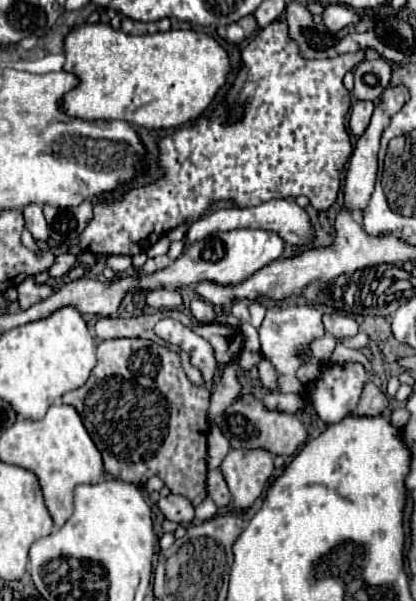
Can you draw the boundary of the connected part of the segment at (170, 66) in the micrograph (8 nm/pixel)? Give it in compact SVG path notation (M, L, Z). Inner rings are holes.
M110 24L74 26L64 38L64 70L78 78L78 86L62 96L60 110L80 120L124 120L140 128L176 128L188 124L214 100L220 86L226 84L230 72L228 54L208 34L194 30L168 30L156 34L124 34Z

